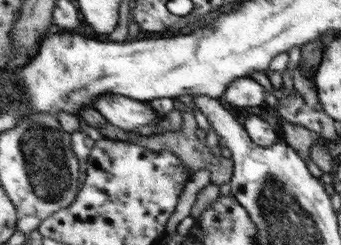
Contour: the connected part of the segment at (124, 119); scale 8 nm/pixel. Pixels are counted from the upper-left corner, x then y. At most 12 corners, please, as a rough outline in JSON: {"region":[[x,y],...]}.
{"region":[[107,92],[95,108],[113,125],[137,133],[157,125],[147,103]]}

